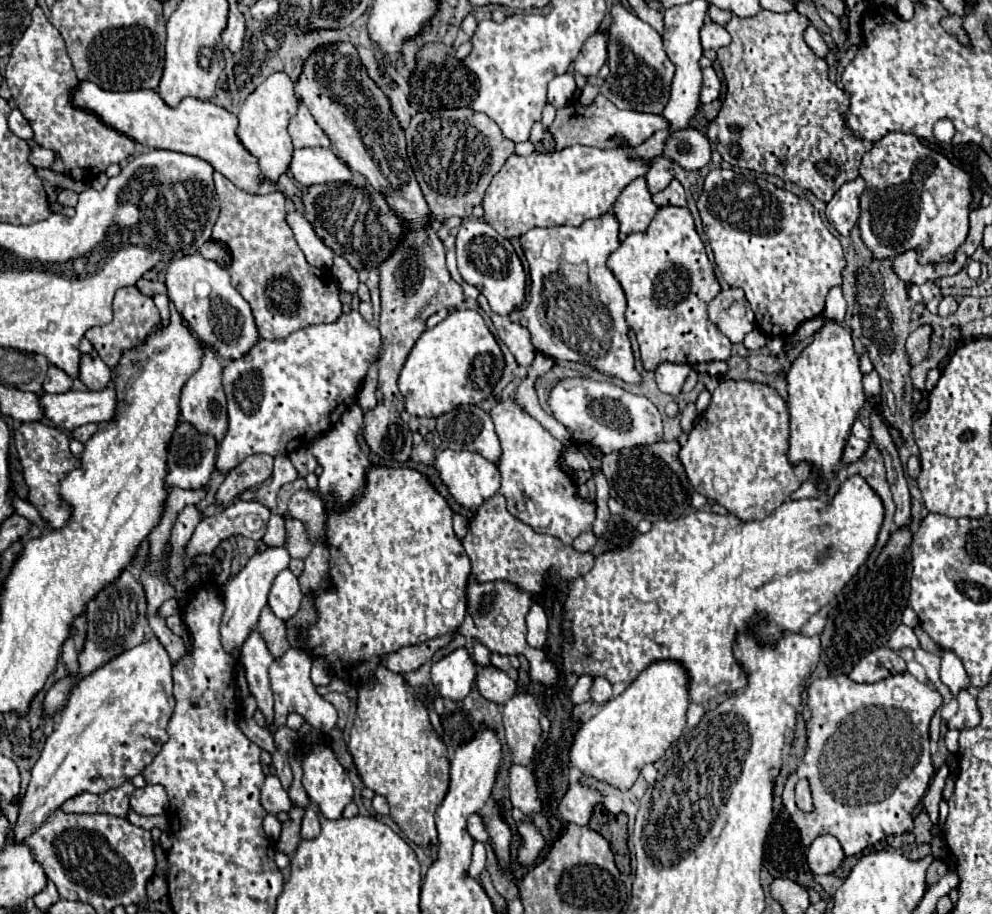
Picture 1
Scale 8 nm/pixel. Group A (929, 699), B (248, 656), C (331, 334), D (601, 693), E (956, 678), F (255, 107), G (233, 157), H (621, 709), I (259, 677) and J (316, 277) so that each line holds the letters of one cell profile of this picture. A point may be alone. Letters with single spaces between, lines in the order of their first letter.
A
B I
C
D
E
F
G
H
J

